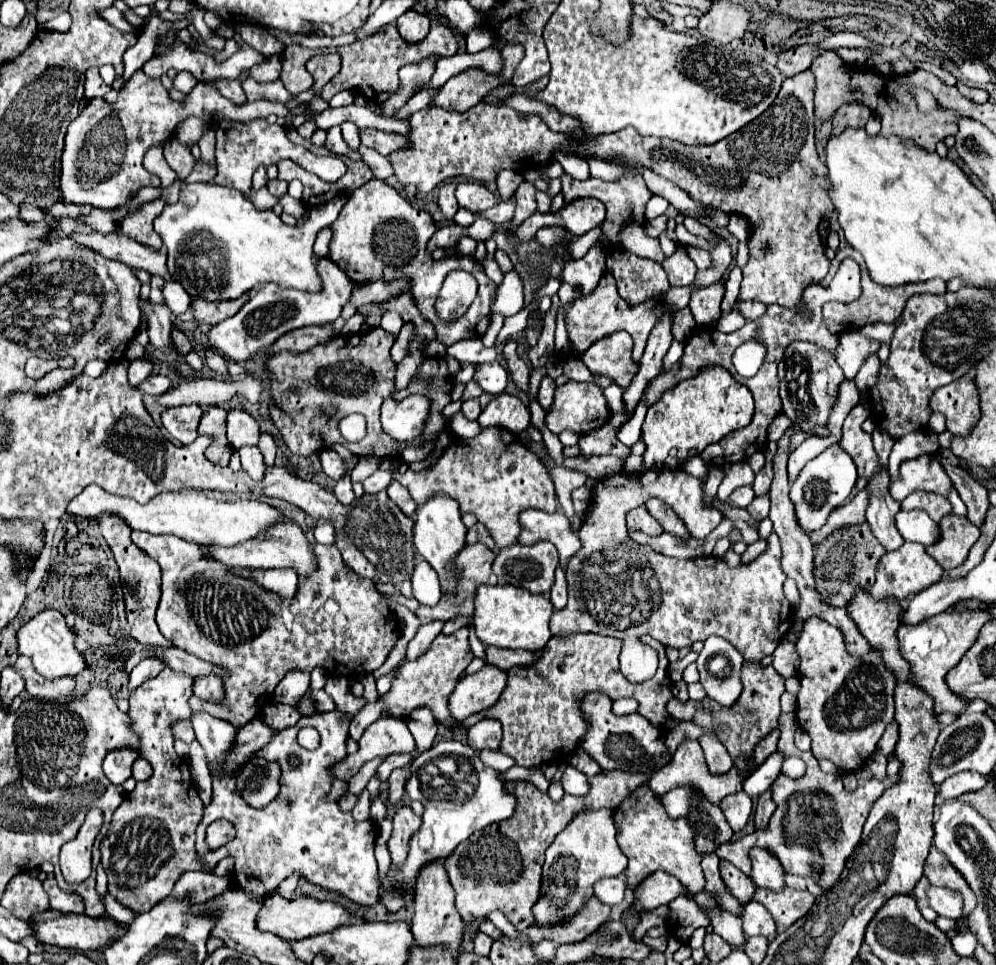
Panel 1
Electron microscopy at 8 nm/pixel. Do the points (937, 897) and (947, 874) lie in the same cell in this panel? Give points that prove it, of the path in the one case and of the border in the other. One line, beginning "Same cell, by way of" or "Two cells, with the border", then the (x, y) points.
Two cells, with the border (932, 886), (947, 887), (948, 889), (955, 889), (956, 891), (962, 892), (963, 900), (965, 901), (966, 917)

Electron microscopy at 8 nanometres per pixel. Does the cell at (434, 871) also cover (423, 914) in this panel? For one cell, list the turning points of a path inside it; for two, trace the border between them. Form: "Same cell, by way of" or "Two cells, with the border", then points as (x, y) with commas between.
Same cell, by way of (430, 889), (429, 915)

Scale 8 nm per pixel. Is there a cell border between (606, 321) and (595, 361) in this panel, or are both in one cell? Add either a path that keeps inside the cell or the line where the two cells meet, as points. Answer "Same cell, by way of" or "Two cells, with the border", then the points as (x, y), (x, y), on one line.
Two cells, with the border (581, 357), (584, 351), (589, 349), (590, 345), (593, 345), (598, 339), (614, 334), (616, 331), (624, 330), (634, 340), (632, 355), (639, 362)

